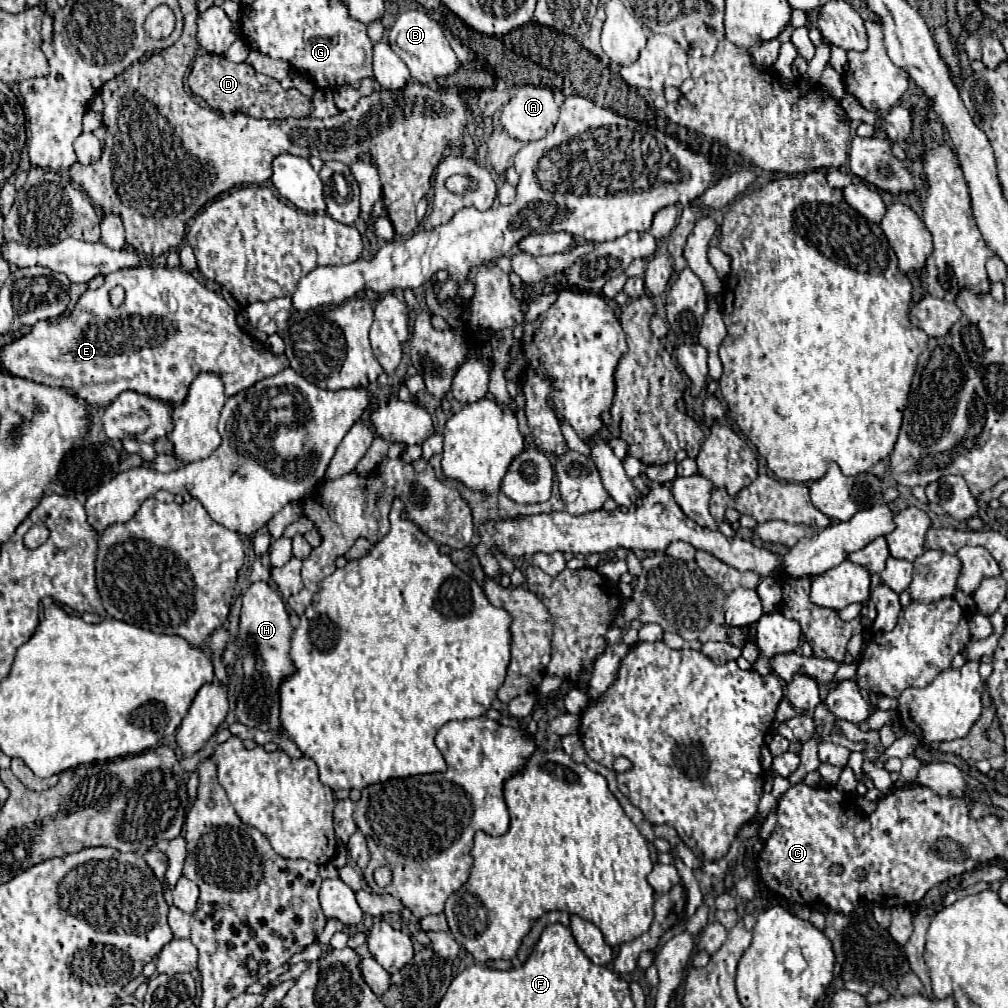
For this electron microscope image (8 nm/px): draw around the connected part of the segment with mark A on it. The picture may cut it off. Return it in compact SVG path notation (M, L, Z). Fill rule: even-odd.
M522 87L502 109L500 123L510 137L528 143L542 139L558 119L560 107L546 87Z

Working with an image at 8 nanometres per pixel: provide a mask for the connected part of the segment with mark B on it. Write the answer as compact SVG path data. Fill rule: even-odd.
M408 9L398 15L394 27L390 29L390 47L408 65L412 79L418 83L430 83L438 77L454 73L460 67L460 61L456 59L442 27L430 19L424 9Z

